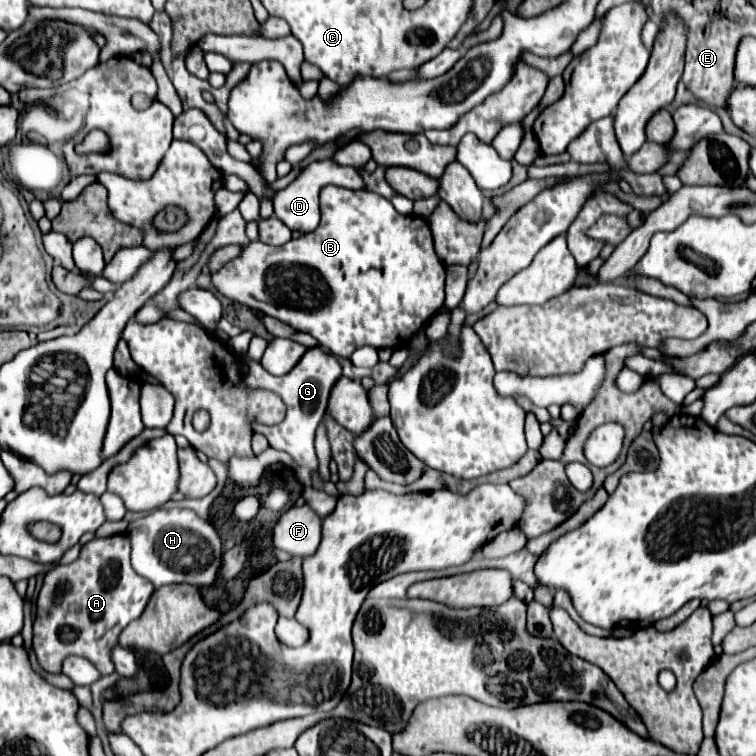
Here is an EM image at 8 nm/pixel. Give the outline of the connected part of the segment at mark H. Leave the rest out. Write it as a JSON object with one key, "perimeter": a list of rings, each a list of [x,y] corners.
{"perimeter":[[[160,508],[130,522],[128,538],[132,542],[132,568],[156,590],[168,584],[192,584],[198,588],[214,586],[222,566],[222,542],[214,526],[192,510]]]}

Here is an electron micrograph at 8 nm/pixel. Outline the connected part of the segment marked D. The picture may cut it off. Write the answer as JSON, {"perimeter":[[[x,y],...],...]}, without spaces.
{"perimeter":[[[320,160],[312,162],[302,170],[302,174],[284,190],[278,190],[274,196],[274,214],[278,220],[282,220],[290,230],[294,232],[312,232],[320,224],[320,190],[324,186],[340,186],[340,188],[350,188],[350,190],[360,190],[364,188],[364,182],[358,174],[356,168],[352,166],[338,166],[332,160]]]}

